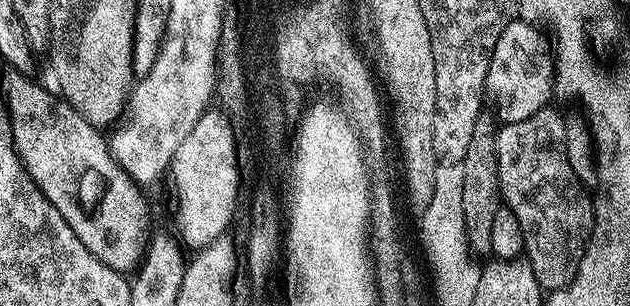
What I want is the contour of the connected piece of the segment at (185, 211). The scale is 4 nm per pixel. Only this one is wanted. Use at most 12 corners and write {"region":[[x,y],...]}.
{"region":[[209,108],[171,161],[185,246],[225,232],[242,184],[232,122]]}

